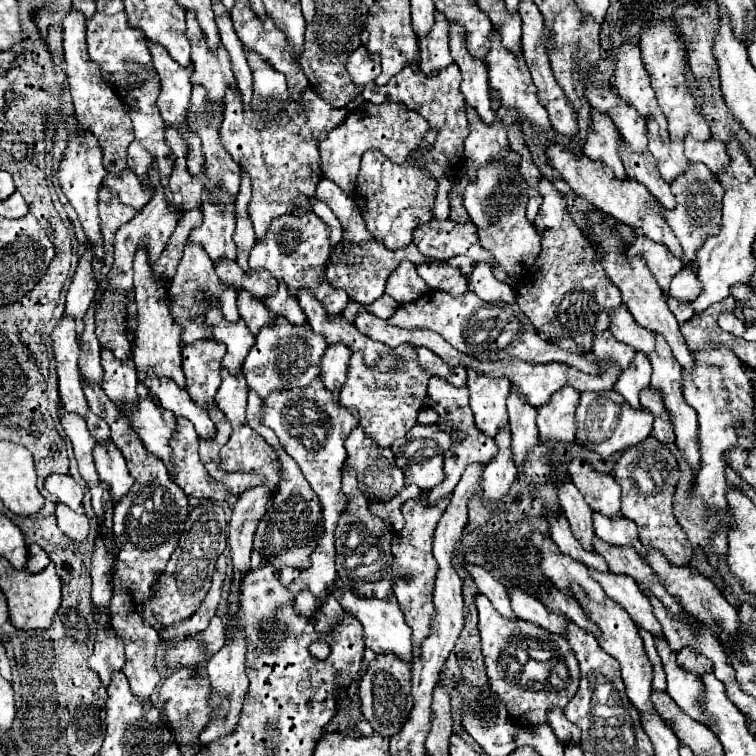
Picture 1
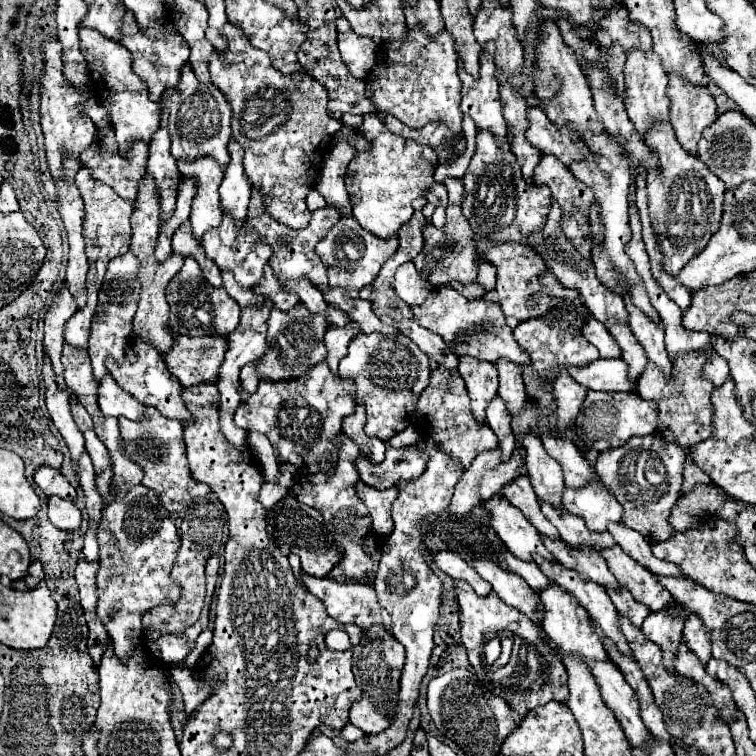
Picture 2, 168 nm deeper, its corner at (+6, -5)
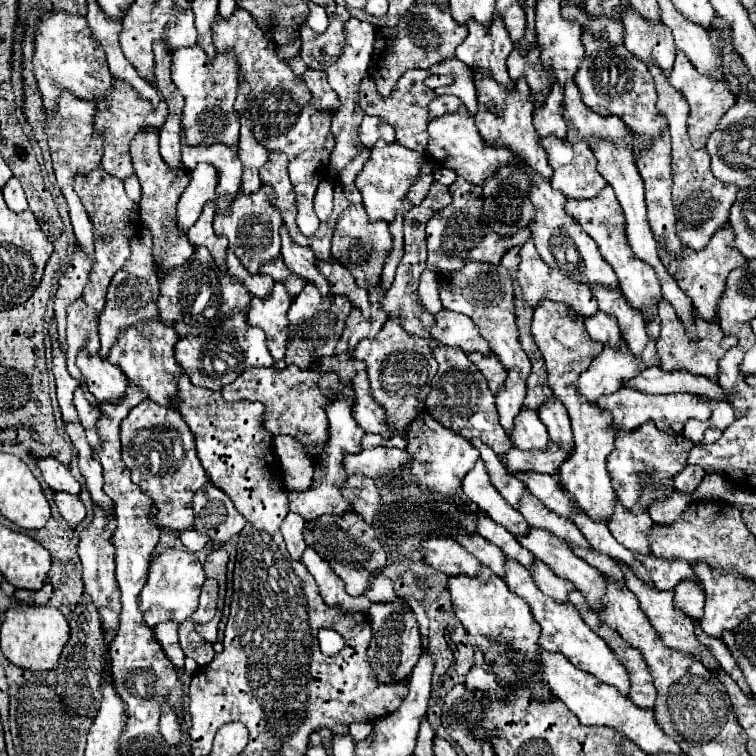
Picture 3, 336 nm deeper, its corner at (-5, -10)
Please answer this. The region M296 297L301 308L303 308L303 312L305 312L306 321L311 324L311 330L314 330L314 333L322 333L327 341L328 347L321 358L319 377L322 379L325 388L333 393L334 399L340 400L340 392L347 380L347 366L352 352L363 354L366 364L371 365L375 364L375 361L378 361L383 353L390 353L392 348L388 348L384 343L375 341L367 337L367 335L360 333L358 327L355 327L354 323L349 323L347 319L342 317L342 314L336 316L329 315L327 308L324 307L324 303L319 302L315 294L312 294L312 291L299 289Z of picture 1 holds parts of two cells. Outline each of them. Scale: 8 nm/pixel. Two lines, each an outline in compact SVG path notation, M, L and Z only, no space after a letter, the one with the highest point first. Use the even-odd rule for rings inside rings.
M299 289L296 297L305 312L306 321L311 324L311 330L314 330L314 333L322 333L327 344L345 343L352 352L363 354L367 365L375 364L383 353L392 351L392 348L388 348L384 343L360 333L358 327L355 327L354 323L349 323L342 314L329 315L324 303L319 302L312 291Z
M336 342L328 344L321 358L319 377L336 400L340 400L341 389L347 380L347 366L351 355L352 351L345 343Z

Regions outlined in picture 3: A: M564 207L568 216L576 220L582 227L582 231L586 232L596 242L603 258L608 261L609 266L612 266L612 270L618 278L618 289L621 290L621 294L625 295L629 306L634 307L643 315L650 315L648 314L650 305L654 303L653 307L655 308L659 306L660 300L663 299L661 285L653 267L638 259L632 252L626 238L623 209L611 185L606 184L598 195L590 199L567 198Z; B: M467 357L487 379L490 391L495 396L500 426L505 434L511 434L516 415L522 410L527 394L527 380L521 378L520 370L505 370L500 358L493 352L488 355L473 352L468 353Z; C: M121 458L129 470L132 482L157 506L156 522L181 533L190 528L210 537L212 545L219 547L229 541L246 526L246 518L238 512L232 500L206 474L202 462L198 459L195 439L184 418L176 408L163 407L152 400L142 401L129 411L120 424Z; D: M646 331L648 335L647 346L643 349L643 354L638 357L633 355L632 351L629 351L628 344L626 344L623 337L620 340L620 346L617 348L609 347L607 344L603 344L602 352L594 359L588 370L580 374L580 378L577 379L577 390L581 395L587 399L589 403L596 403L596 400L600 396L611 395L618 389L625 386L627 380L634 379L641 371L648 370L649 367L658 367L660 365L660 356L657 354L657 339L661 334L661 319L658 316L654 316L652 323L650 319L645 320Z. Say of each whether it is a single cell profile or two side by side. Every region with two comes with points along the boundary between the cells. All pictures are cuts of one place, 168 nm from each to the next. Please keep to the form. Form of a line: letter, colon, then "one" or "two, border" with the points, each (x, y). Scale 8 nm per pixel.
A: one
B: two, border (507, 370), (503, 385), (494, 395)
C: two, border (208, 481), (192, 498), (193, 527)
D: one

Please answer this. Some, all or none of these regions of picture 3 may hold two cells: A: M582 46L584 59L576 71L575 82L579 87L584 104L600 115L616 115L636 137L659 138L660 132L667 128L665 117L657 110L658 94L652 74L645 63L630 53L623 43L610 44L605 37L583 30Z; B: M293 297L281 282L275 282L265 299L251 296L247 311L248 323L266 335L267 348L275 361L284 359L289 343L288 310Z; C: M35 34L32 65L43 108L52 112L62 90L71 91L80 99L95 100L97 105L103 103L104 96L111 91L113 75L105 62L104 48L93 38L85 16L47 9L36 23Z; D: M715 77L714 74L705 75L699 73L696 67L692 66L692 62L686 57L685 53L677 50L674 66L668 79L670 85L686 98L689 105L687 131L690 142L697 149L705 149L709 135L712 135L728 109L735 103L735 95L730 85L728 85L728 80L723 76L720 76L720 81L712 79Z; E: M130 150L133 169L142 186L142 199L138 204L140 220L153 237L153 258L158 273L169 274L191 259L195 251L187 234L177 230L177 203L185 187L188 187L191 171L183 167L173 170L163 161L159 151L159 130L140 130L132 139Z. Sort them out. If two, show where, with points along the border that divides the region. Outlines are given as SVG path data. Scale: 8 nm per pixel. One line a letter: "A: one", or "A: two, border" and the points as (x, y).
A: one
B: one
C: one
D: one
E: one

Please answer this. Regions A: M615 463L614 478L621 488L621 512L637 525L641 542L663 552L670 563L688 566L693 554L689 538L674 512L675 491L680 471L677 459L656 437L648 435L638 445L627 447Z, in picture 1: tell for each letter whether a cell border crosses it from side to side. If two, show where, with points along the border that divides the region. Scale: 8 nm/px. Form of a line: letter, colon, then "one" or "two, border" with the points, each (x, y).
A: one

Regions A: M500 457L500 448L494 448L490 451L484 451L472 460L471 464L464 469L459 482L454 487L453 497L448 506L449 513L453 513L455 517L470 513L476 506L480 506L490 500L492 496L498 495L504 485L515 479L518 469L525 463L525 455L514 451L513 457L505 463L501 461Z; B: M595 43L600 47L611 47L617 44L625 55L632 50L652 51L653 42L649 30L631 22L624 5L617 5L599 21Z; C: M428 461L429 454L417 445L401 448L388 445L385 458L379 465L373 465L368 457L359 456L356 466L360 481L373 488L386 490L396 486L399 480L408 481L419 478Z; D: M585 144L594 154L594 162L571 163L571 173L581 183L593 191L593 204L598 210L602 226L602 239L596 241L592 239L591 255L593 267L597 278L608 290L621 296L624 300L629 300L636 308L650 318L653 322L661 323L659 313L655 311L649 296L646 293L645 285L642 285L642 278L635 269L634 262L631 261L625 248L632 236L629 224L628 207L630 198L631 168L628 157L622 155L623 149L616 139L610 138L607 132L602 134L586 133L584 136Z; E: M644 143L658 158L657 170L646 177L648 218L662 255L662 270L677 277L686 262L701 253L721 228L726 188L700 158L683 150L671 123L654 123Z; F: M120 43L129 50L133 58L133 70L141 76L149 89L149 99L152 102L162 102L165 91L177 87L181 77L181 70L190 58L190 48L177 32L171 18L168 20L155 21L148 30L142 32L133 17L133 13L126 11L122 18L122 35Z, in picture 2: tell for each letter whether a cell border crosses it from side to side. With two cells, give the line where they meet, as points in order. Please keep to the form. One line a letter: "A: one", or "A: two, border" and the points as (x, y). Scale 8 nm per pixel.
A: one
B: one
C: one
D: one
E: one
F: one

